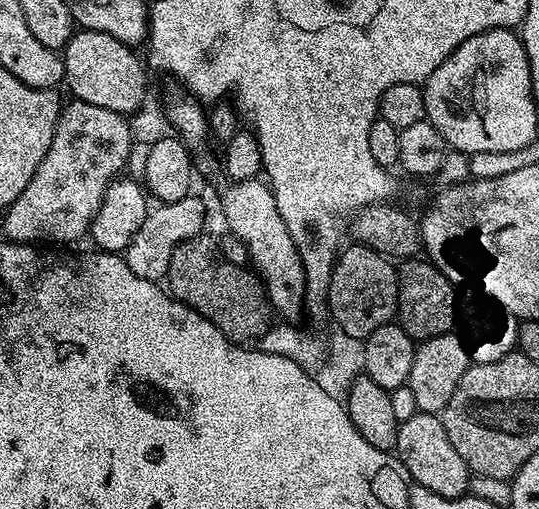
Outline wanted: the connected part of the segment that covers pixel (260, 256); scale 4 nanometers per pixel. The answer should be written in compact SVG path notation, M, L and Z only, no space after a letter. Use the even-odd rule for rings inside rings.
M263 180L237 181L219 190L221 211L228 224L227 232L232 233L242 243L248 252L251 268L268 292L268 301L272 304L275 316L288 323L299 322L299 317L306 310L306 271L302 267L302 259L298 255L298 247L294 247L294 239L278 211L278 203L274 199L271 188Z

